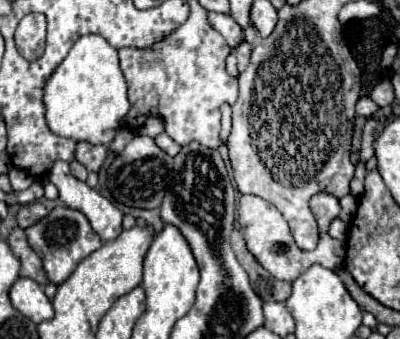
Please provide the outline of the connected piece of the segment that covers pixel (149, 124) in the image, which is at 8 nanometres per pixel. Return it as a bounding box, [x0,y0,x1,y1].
[138,116,164,138]

